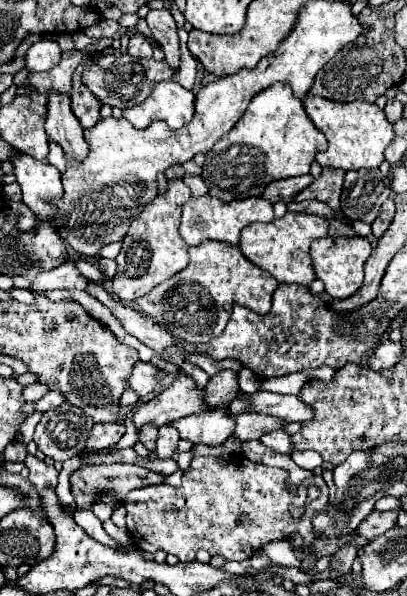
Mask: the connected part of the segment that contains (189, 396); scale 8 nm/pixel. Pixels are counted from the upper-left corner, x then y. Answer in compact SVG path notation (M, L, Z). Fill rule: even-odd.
M180 375L172 387L160 393L156 399L140 405L136 415L132 417L136 431L142 431L144 425L164 425L174 419L206 411L208 407L202 403L202 389L196 387L194 379L188 375Z

